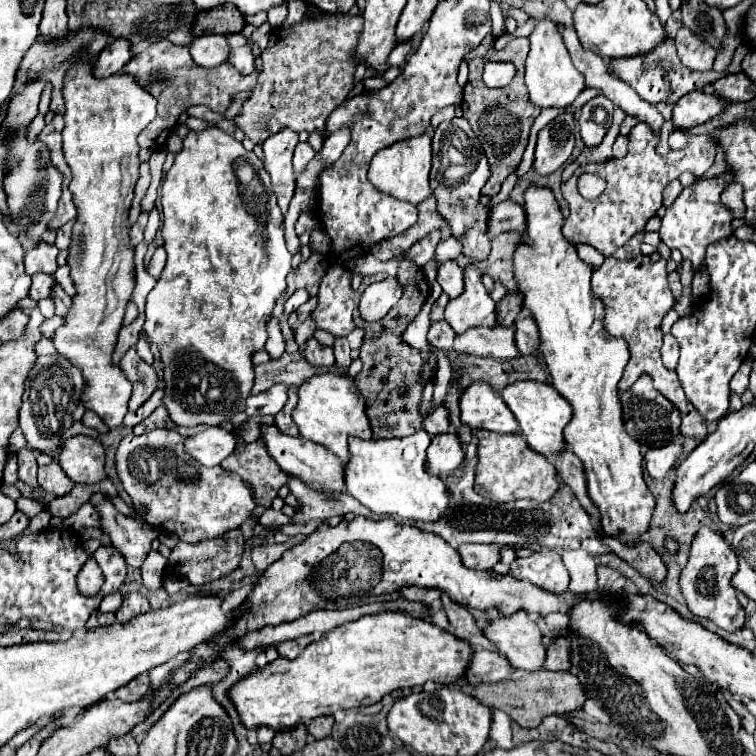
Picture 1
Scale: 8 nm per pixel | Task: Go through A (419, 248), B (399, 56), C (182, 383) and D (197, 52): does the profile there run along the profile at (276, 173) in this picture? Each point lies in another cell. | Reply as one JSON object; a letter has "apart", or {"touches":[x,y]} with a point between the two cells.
{"A":"apart","B":"apart","C":{"touches":[271,187]},"D":"apart"}

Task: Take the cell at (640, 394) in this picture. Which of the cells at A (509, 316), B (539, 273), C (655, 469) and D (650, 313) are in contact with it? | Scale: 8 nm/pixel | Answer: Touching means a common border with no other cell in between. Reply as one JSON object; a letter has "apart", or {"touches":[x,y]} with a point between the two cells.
{"A":"apart","B":{"touches":[623,421]},"C":{"touches":[663,446]},"D":{"touches":[661,394]}}

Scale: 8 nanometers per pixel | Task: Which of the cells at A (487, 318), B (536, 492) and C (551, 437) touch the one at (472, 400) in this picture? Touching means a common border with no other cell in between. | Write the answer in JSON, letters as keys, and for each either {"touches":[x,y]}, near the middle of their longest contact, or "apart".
{"A":"apart","B":{"touches":[498,432]},"C":{"touches":[510,410]}}

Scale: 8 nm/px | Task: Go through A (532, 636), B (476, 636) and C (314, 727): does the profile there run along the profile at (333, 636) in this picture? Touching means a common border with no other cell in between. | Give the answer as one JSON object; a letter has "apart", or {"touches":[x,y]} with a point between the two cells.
{"A":{"touches":[506,659]},"B":{"touches":[469,643]},"C":{"touches":[319,716]}}

